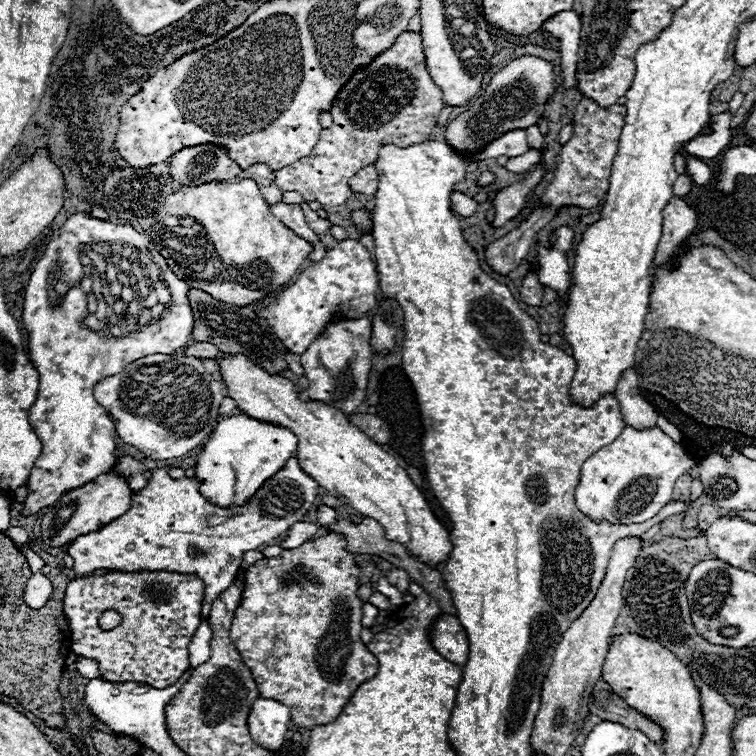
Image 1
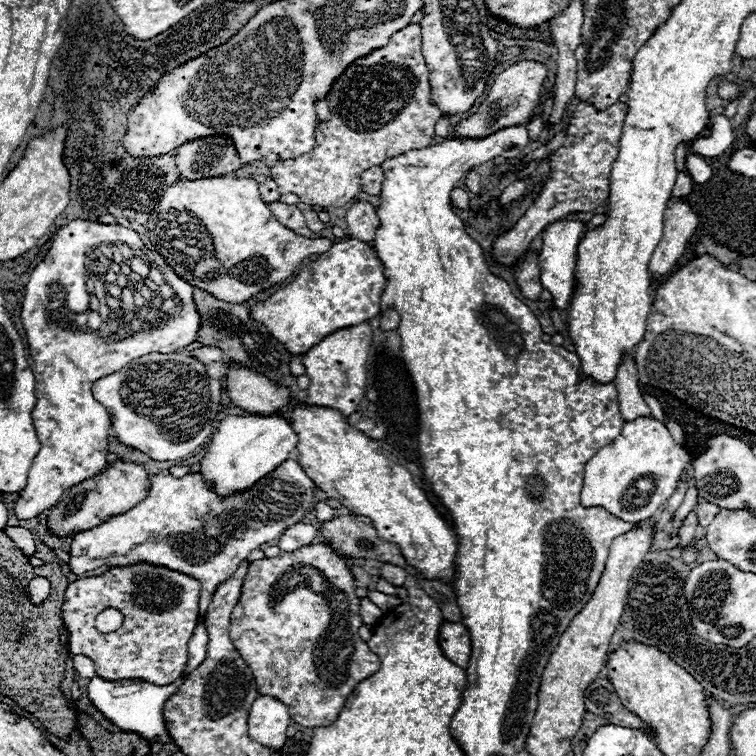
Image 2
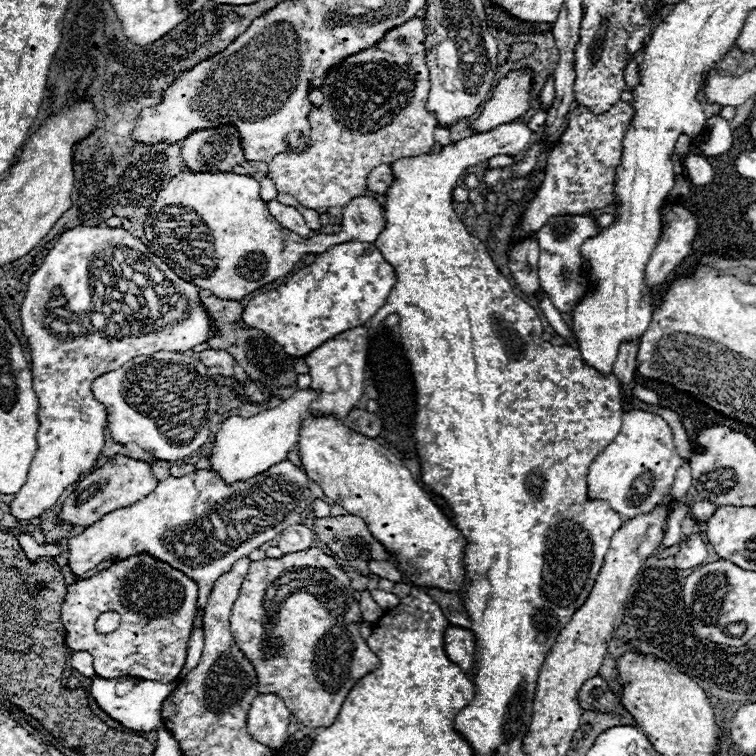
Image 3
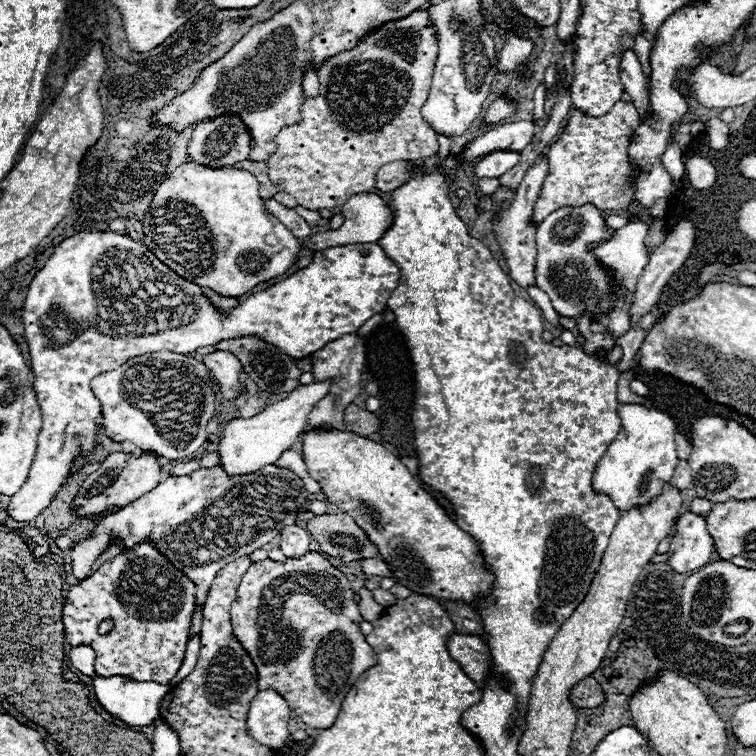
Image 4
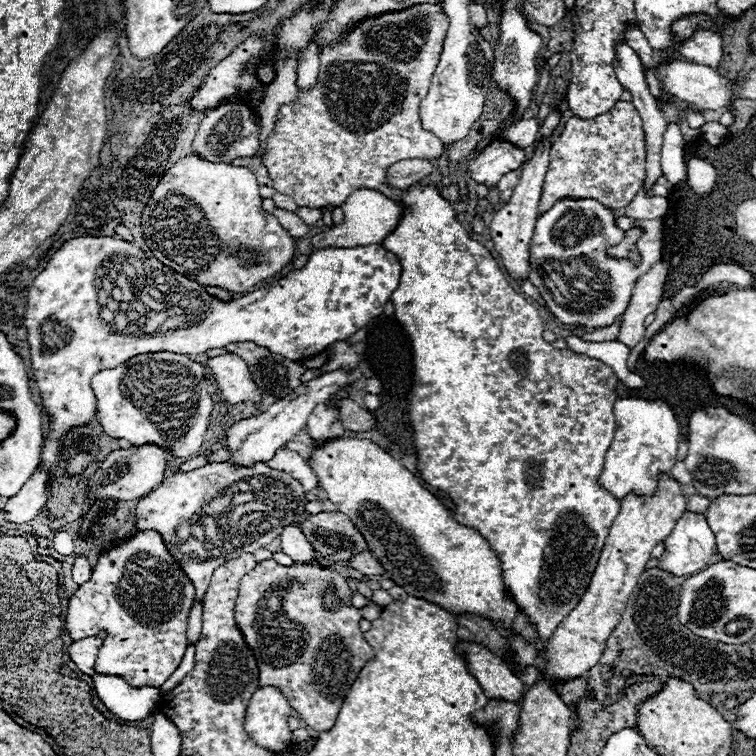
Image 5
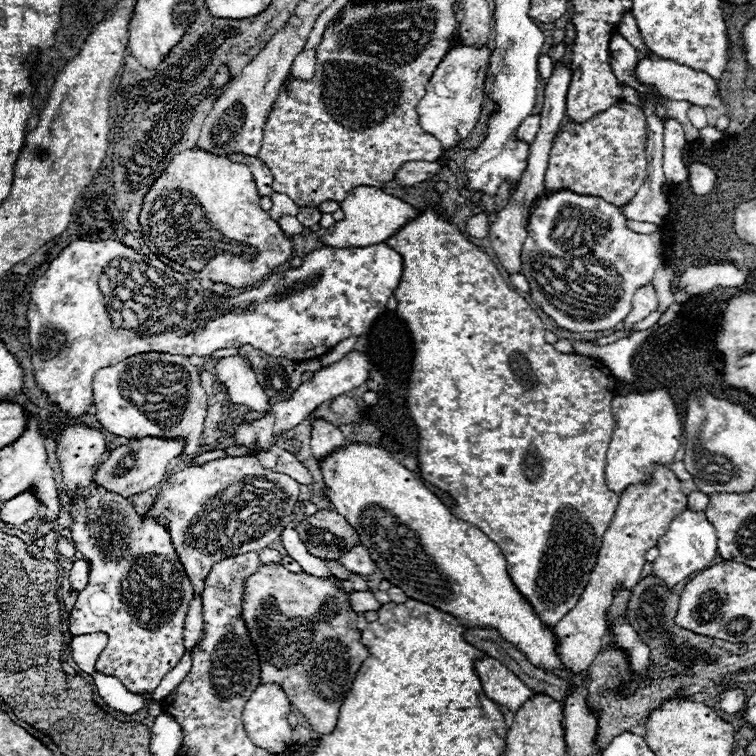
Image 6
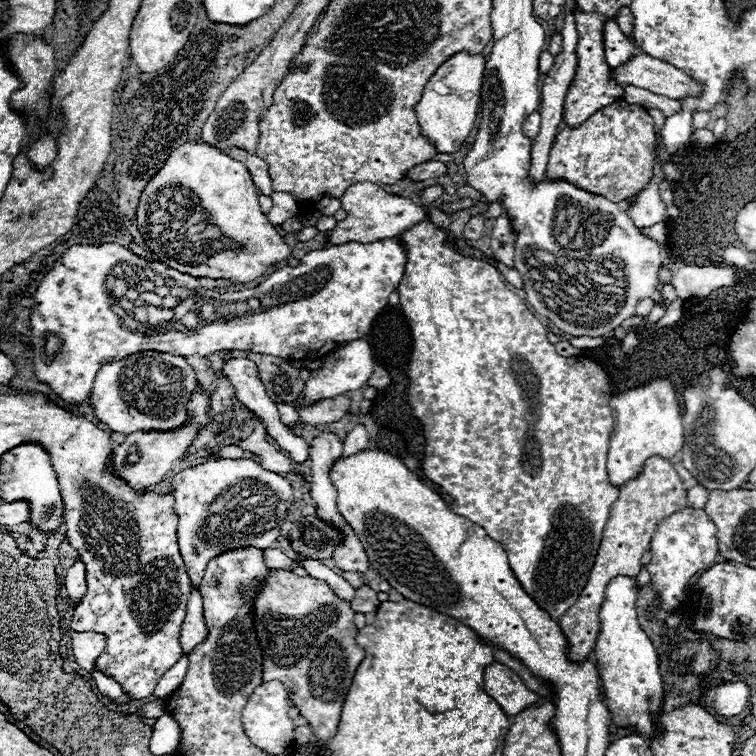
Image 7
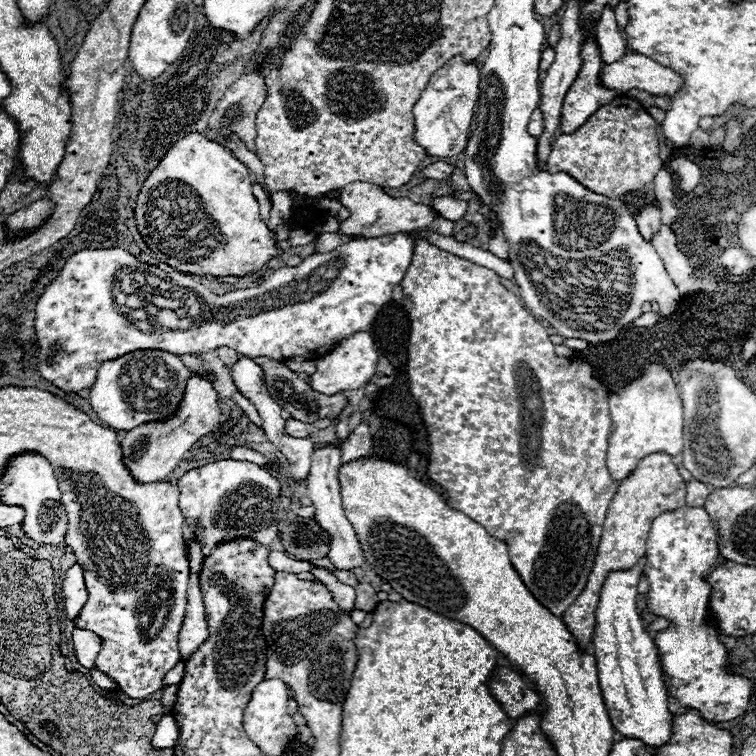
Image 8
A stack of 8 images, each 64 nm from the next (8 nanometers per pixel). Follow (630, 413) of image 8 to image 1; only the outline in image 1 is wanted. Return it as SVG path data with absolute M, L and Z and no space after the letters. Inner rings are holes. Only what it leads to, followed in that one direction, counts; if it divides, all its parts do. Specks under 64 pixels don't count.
M624 426L620 438L604 446L582 466L580 486L576 488L576 504L584 514L596 520L616 524L640 524L650 520L672 500L674 482L694 468L694 460L676 444L662 428L636 430Z

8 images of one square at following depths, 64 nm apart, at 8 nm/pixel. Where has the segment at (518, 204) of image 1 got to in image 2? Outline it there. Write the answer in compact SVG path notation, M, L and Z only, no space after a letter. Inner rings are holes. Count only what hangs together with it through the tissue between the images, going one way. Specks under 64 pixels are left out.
M520 180L518 184L510 184L510 186L506 186L504 188L504 192L500 194L500 204L512 204L512 202L516 202L516 200L520 200L522 198L522 194L524 194L524 190L526 190L526 180Z

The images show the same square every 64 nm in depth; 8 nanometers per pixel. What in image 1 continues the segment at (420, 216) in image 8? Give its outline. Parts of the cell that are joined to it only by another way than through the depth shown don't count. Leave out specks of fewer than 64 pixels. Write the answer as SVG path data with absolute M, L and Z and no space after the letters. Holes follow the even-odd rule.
M246 178L240 182L206 182L200 186L182 186L172 192L158 212L158 222L150 232L150 240L156 250L166 258L172 272L178 274L192 288L212 294L222 302L236 302L236 306L248 306L262 300L268 292L278 290L286 284L312 252L312 244L286 228L280 220L270 214L270 206L264 202L254 180ZM354 210L354 212L352 212L352 224L354 224L362 234L368 234L368 232L372 230L370 212L368 212L368 210Z

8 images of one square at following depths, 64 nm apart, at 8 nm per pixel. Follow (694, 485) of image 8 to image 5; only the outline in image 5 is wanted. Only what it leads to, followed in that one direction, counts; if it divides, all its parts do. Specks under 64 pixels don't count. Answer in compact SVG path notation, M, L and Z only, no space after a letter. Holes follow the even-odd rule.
M694 494L694 496L688 498L688 510L692 510L692 512L704 514L708 510L708 506L710 506L710 498L706 498L706 496Z

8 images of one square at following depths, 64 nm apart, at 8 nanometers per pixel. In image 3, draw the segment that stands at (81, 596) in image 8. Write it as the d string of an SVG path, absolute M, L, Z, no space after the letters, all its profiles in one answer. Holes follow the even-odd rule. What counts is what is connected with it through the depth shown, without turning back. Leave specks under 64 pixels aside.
M288 460L270 466L262 474L234 484L226 484L214 470L194 470L192 474L186 474L182 478L168 476L166 480L158 482L156 490L152 490L152 494L148 494L140 502L106 514L102 520L86 528L80 536L70 538L70 570L76 576L82 576L106 558L120 560L132 554L148 552L192 578L198 584L198 608L204 608L216 578L228 572L236 560L274 540L284 528L298 524L302 520L302 514L312 508L312 500L314 496L308 490L306 474Z

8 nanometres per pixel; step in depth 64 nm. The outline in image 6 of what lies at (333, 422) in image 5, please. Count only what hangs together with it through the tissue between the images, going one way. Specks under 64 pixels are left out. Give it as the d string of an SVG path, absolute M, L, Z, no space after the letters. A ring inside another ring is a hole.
M314 420L314 430L312 430L312 442L310 442L310 450L312 456L320 462L324 456L332 454L334 450L338 450L340 446L346 444L346 438L342 436L342 432L326 422L326 420Z

